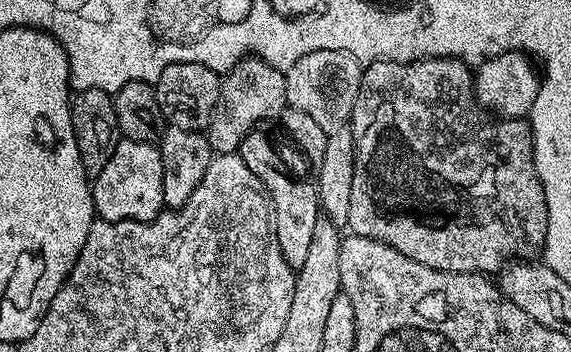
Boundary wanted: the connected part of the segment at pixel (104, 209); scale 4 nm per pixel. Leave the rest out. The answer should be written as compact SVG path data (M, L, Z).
M123 138L109 164L93 179L91 187L95 213L104 222L148 222L162 214L163 165L158 145Z

